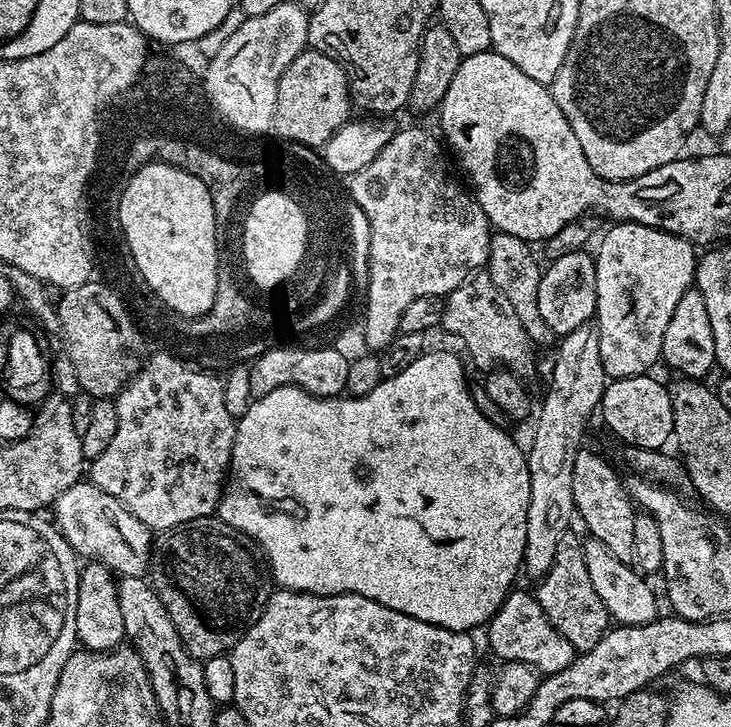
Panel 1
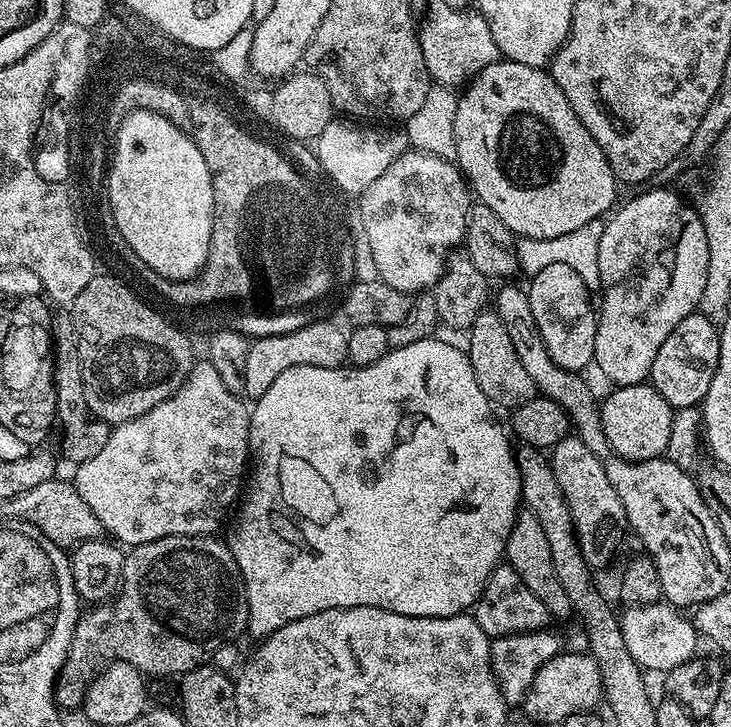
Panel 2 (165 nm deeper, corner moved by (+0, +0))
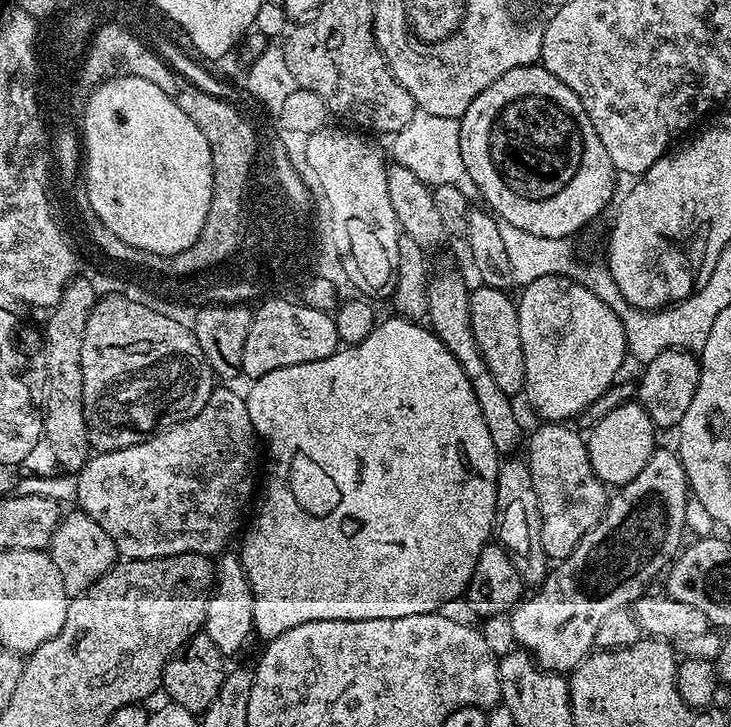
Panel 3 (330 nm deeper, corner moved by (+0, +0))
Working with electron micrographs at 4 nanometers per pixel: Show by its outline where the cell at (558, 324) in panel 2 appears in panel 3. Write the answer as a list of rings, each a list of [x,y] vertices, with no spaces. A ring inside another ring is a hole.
[[[547,276],[546,278],[538,278],[538,282],[530,282],[523,285],[521,296],[518,296],[516,313],[518,314],[518,334],[522,334],[522,354],[524,355],[524,365],[526,366],[526,378],[524,379],[523,395],[528,396],[528,404],[541,417],[544,422],[568,422],[573,418],[579,417],[585,410],[586,406],[590,406],[590,402],[594,402],[594,398],[598,398],[617,383],[620,367],[623,366],[624,360],[628,356],[628,343],[626,342],[626,330],[622,328],[622,322],[618,320],[618,314],[614,314],[614,310],[610,310],[610,306],[606,306],[606,302],[602,302],[602,298],[598,298],[598,294],[594,294],[586,286],[582,286],[577,280],[572,280],[568,276]]]

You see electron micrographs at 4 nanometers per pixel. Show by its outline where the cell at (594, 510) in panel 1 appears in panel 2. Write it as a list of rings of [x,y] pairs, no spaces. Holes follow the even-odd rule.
[[[575,434],[562,438],[562,442],[550,449],[550,463],[554,478],[558,478],[558,486],[562,486],[566,506],[570,506],[570,518],[574,520],[582,558],[586,558],[589,568],[599,570],[611,562],[620,539],[623,538],[624,532],[626,533],[622,501],[618,499],[614,486],[610,486],[610,478],[606,478],[604,462]]]

